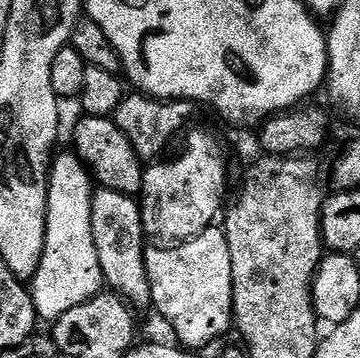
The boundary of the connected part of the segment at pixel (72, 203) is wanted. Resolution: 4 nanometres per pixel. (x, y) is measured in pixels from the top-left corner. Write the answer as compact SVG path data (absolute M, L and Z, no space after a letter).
M58 152L51 162L45 246L39 267L31 278L33 306L38 318L46 323L59 320L71 307L87 303L87 299L103 289L95 235L91 235L91 199L95 185L85 162L76 152L68 152Z

